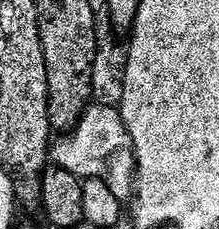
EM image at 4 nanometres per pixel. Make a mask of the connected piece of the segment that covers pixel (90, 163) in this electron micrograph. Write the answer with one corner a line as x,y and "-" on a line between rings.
90,104
81,116
75,129
52,142
51,161
56,168
71,171
71,175
82,179
99,179
122,203
134,200
137,183
137,160
131,135
121,118
120,108
109,105

